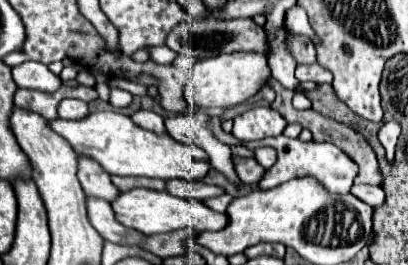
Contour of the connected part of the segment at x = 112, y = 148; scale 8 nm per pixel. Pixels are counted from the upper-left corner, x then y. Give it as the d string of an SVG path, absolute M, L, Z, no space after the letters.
M115 111L89 113L77 121L57 117L49 121L49 127L61 135L77 155L95 159L109 175L145 175L159 179L181 177L187 181L201 181L211 169L209 162L195 161L189 155L187 145L171 139L169 135L155 135L153 131L145 131L137 127L127 115Z

